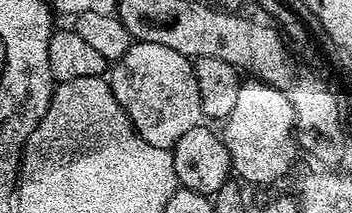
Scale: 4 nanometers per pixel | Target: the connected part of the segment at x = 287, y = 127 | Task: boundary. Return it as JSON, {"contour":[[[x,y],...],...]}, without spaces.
{"contour":[[[259,81],[243,82],[228,126],[230,132],[225,132],[224,138],[230,154],[230,165],[233,174],[239,175],[237,178],[243,184],[255,183],[262,187],[265,183],[284,178],[293,169],[294,158],[300,155],[300,148],[295,139],[292,103],[280,89]]]}

